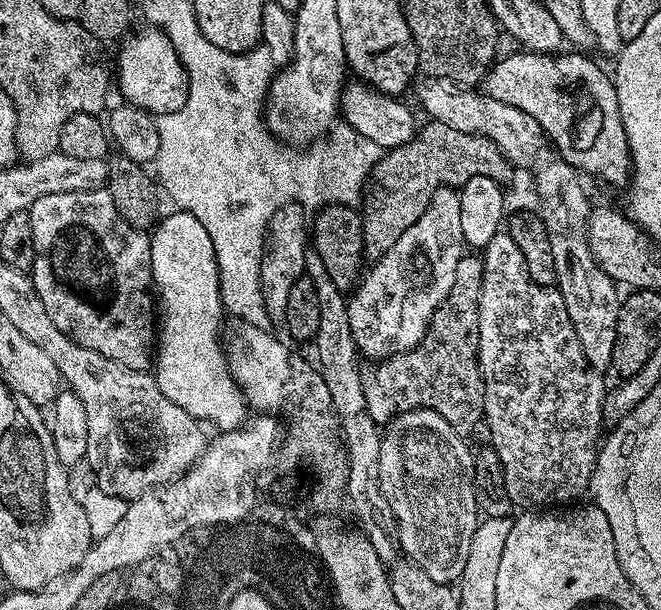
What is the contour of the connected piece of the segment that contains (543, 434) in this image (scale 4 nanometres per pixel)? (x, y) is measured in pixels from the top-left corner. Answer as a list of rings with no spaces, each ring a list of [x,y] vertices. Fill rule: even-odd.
[[[506,230],[498,231],[482,250],[482,294],[480,295],[480,317],[478,318],[478,358],[480,373],[484,379],[484,418],[488,424],[488,432],[492,435],[490,447],[502,458],[502,466],[506,474],[506,490],[510,494],[513,505],[520,510],[540,510],[545,506],[564,506],[576,502],[580,495],[589,491],[592,483],[592,472],[596,469],[596,454],[602,440],[600,424],[605,423],[602,414],[606,383],[599,371],[591,368],[586,362],[586,354],[582,354],[582,346],[578,346],[578,334],[574,334],[574,322],[570,322],[570,314],[566,314],[566,302],[562,302],[562,294],[555,288],[542,288],[533,282],[526,270],[526,258],[522,258],[522,250],[518,250],[514,238]]]

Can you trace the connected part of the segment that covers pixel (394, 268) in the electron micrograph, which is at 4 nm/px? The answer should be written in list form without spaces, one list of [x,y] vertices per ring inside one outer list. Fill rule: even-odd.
[[[440,187],[434,192],[422,218],[418,218],[382,258],[373,261],[369,274],[367,271],[361,277],[349,295],[347,317],[350,318],[351,337],[357,351],[363,357],[366,355],[373,360],[381,360],[419,345],[428,332],[433,314],[450,294],[455,271],[465,254],[459,191]],[[418,250],[430,264],[430,278],[414,280],[413,266]]]

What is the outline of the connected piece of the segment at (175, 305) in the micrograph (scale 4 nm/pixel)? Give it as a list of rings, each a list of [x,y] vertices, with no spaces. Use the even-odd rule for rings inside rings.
[[[172,210],[163,220],[164,217],[155,225],[150,236],[152,283],[158,293],[158,347],[154,352],[156,381],[162,394],[166,394],[174,406],[186,410],[186,414],[190,414],[193,420],[199,420],[205,425],[213,424],[216,427],[214,429],[220,432],[234,431],[245,423],[250,409],[244,395],[240,393],[239,384],[232,377],[232,371],[228,369],[228,358],[224,354],[220,319],[225,319],[226,313],[220,300],[220,271],[216,265],[214,242],[210,242],[206,226],[202,226],[194,214]]]

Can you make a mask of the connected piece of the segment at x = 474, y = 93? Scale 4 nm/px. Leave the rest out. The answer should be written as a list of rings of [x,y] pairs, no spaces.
[[[429,76],[421,81],[416,96],[420,99],[421,106],[429,112],[427,115],[431,119],[454,130],[462,130],[465,134],[478,134],[490,138],[490,142],[494,142],[494,146],[498,146],[498,150],[502,150],[502,154],[514,166],[532,166],[537,163],[541,155],[540,140],[545,139],[545,134],[538,122],[530,118],[530,114],[518,110],[518,106],[510,106],[506,102],[498,102],[485,96],[483,91],[454,86],[452,81],[443,80],[441,76]]]

